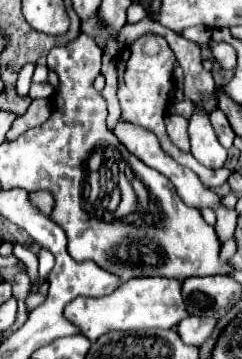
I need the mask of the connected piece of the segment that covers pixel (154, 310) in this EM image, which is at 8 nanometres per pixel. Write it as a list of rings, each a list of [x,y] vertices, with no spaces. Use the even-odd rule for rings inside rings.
[[[136,277],[122,283],[112,295],[108,297],[78,297],[64,309],[64,315],[76,323],[82,333],[96,341],[100,335],[108,331],[128,331],[128,329],[172,329],[184,317],[188,317],[186,303],[182,297],[182,281],[166,279],[166,277]]]

